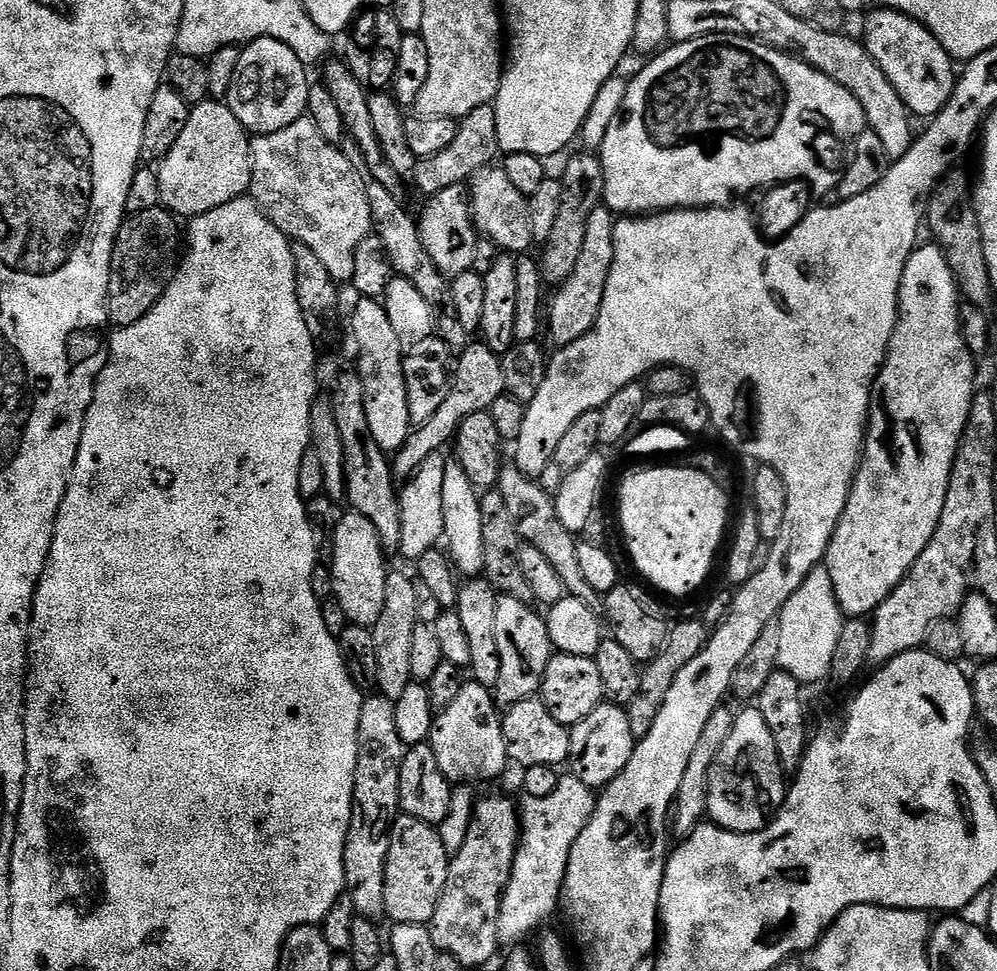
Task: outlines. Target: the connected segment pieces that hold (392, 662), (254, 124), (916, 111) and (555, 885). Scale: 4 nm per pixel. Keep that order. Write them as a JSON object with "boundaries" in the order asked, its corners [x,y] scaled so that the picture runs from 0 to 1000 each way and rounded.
{"boundaries":[[[[390,588],[387,595],[387,620],[383,623],[383,632],[373,648],[375,669],[379,669],[379,702],[377,709],[380,716],[398,721],[403,719],[407,706],[414,704],[411,690],[411,673],[415,645],[419,641],[419,617],[416,612],[417,597],[405,589]]],[[[268,37],[244,46],[239,60],[239,72],[235,72],[235,84],[227,100],[229,112],[239,122],[241,129],[253,138],[278,136],[309,114],[310,71],[283,43]]],[[[877,8],[870,16],[865,44],[877,64],[881,64],[889,80],[893,80],[912,116],[919,122],[941,118],[945,109],[949,109],[961,77],[960,71],[955,71],[957,63],[951,53],[943,46],[941,39],[937,39],[928,25],[922,25],[916,16],[907,12],[898,12],[896,8]]],[[[577,797],[563,798],[560,814],[556,814],[556,818],[548,818],[548,822],[526,820],[521,825],[522,868],[518,876],[518,888],[514,893],[514,903],[506,918],[506,934],[502,944],[502,971],[507,977],[517,977],[521,968],[532,963],[537,956],[545,957],[545,952],[560,939],[566,922],[566,905],[572,888],[572,877],[580,867],[580,859],[584,859],[584,855],[592,847],[598,825],[595,813],[590,812],[588,805],[581,803]]]]}

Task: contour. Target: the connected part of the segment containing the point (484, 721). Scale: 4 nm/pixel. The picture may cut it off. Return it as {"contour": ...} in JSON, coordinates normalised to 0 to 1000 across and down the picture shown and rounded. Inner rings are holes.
{"contour":[[[474,700],[466,701],[459,718],[434,740],[429,765],[435,772],[443,797],[454,807],[476,807],[499,801],[512,787],[496,718],[492,710]]]}

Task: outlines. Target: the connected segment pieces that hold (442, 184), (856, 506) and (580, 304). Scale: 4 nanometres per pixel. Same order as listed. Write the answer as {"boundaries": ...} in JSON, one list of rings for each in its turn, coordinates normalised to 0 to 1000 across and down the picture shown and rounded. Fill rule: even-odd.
{"boundaries":[[[[493,107],[479,109],[479,113],[471,113],[471,117],[460,120],[461,133],[455,146],[443,154],[443,159],[435,159],[417,166],[417,180],[415,188],[422,198],[422,203],[428,204],[439,200],[439,196],[447,196],[450,192],[468,191],[479,175],[490,172],[496,161],[503,160],[499,146],[499,122]]],[[[930,250],[915,256],[905,278],[903,320],[887,376],[879,387],[879,399],[875,401],[875,418],[871,421],[871,444],[867,450],[863,481],[855,493],[847,528],[830,563],[828,584],[832,599],[837,599],[843,629],[851,636],[874,635],[905,595],[909,595],[925,566],[933,562],[933,554],[937,554],[937,546],[941,546],[941,533],[945,533],[945,521],[949,521],[949,505],[953,501],[963,452],[973,430],[975,409],[981,403],[981,371],[971,359],[963,339],[963,295],[943,252]]],[[[603,212],[592,220],[592,229],[588,232],[588,250],[584,252],[584,263],[576,274],[576,282],[568,286],[568,290],[557,298],[558,306],[554,309],[554,326],[549,326],[548,342],[554,345],[555,355],[565,356],[572,352],[580,352],[584,344],[588,344],[597,336],[602,326],[602,316],[608,307],[608,290],[612,286],[612,274],[616,270],[616,233],[619,223],[613,214]]]]}

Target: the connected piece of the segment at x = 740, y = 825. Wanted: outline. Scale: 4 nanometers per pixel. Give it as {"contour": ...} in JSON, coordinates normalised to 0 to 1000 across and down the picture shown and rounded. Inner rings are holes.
{"contour":[[[750,727],[747,733],[744,731],[738,733],[738,743],[732,752],[732,760],[728,760],[720,770],[718,775],[718,786],[715,787],[712,797],[710,798],[710,806],[708,808],[708,836],[712,839],[713,848],[718,849],[722,853],[727,853],[733,857],[764,857],[771,849],[774,848],[777,839],[781,836],[784,829],[786,829],[786,822],[788,819],[788,796],[782,790],[782,782],[780,781],[780,772],[776,768],[776,756],[772,756],[772,748],[768,748],[768,739],[764,739],[761,728]]]}

